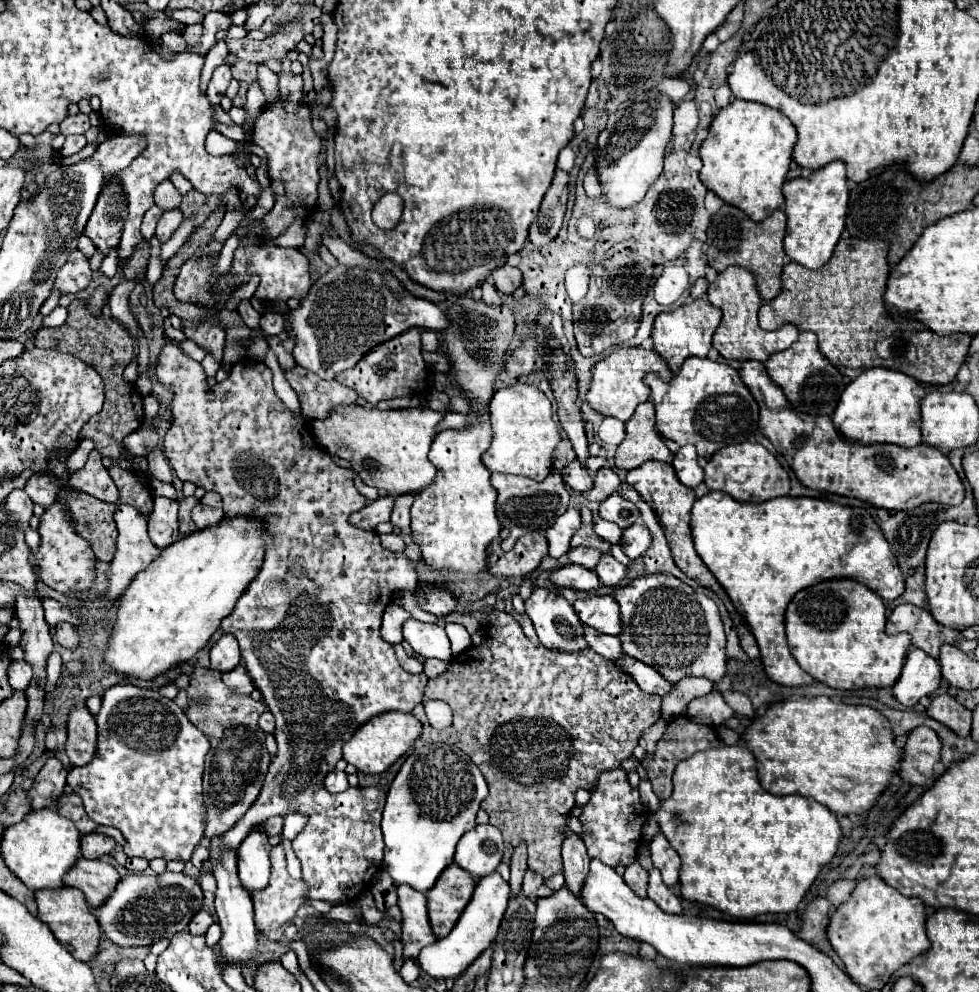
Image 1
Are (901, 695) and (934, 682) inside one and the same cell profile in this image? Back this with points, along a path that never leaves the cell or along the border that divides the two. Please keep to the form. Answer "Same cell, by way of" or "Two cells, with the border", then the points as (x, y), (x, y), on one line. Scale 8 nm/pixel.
Same cell, by way of (913, 692)

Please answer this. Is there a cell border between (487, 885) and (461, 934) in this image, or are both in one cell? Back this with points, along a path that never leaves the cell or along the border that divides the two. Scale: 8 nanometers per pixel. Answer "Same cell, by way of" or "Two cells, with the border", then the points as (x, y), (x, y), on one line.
Same cell, by way of (475, 910)

